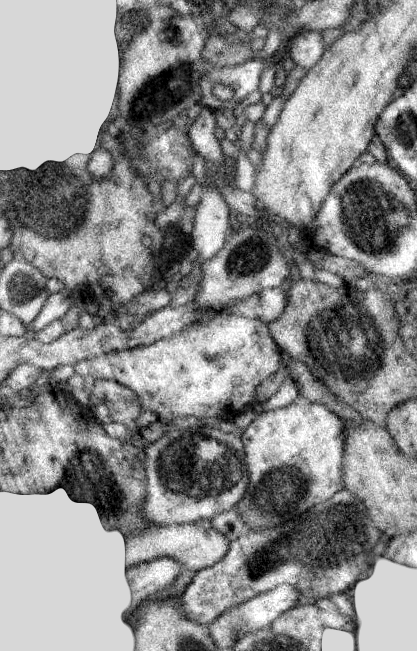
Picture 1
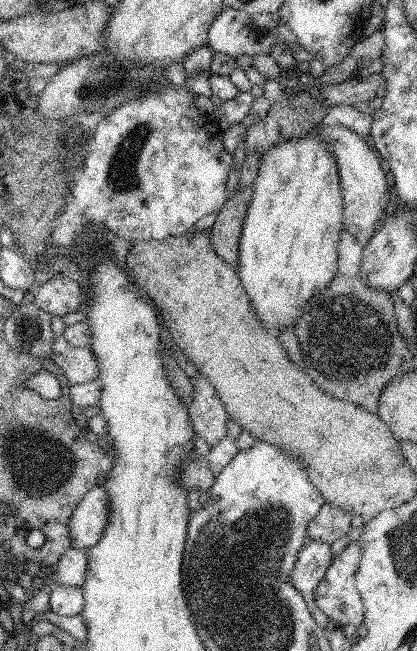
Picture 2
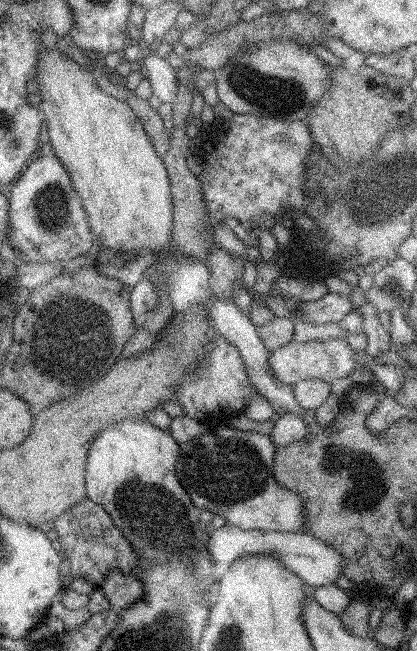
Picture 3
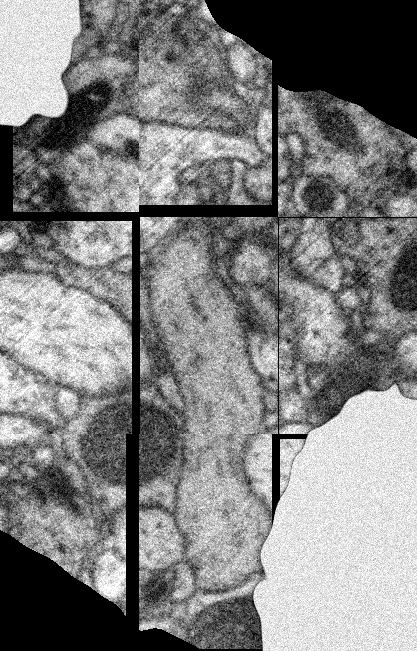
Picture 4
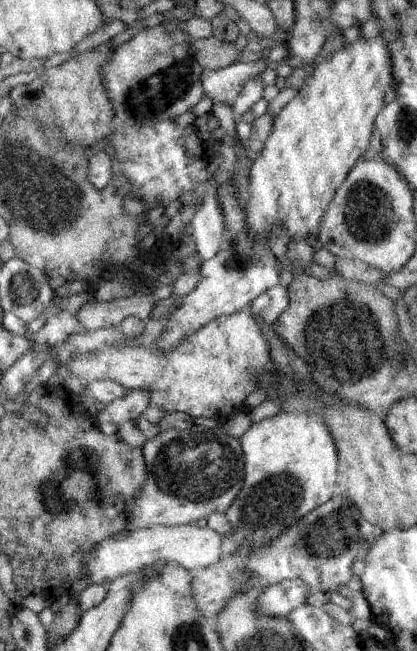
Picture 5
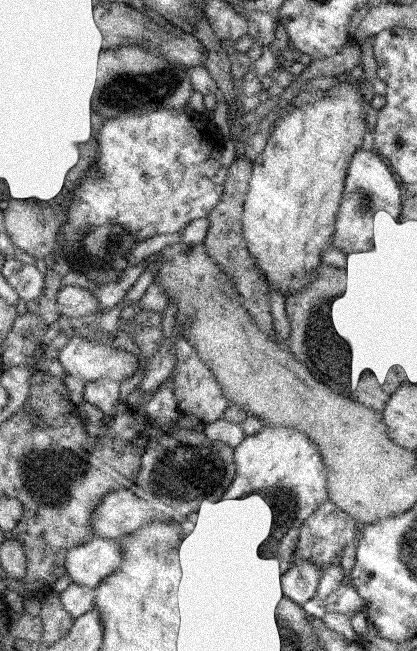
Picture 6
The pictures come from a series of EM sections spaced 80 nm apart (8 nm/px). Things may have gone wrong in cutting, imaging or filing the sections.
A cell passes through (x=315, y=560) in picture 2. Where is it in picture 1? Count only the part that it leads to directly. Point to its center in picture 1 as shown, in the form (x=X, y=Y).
(x=255, y=616)

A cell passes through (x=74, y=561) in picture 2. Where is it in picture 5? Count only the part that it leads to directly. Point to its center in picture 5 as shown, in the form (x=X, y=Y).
(x=187, y=545)

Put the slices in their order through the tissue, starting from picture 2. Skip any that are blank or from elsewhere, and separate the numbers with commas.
2, 4, 6, 3, 5, 1

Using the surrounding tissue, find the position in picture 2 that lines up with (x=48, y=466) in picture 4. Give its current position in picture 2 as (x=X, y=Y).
(x=414, y=294)

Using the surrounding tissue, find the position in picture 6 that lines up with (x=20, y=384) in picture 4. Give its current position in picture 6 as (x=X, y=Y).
(x=359, y=212)

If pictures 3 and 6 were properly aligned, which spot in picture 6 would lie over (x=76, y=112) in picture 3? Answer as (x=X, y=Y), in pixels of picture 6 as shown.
(x=340, y=112)

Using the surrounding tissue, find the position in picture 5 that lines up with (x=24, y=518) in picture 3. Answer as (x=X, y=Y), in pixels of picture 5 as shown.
(x=392, y=518)

